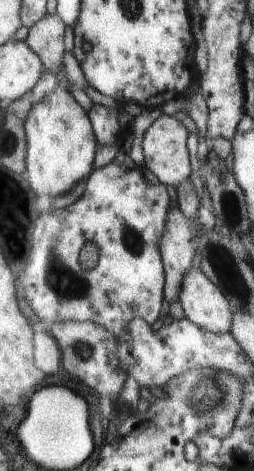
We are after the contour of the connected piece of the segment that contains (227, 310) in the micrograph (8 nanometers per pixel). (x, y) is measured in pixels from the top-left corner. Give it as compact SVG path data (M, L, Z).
M198 266L185 276L179 300L186 316L203 330L223 334L234 329L235 312L230 299Z

